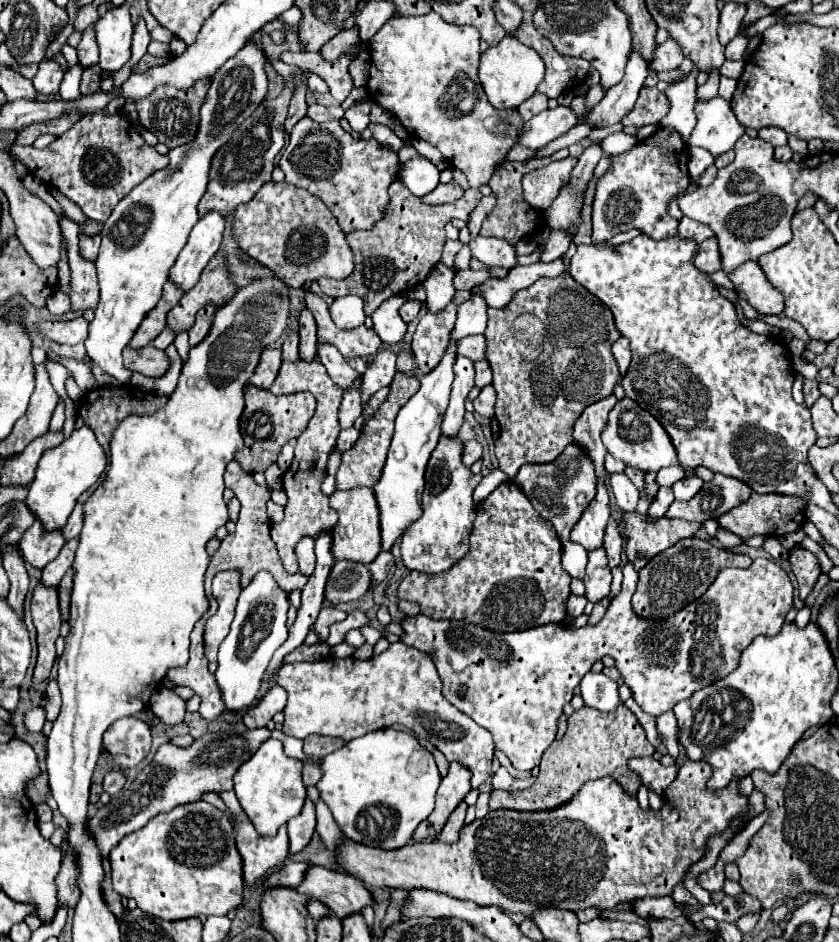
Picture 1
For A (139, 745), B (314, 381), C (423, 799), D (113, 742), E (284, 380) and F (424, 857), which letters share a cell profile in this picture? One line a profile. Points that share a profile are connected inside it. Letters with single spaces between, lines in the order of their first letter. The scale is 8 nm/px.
A D
B E
C
F

